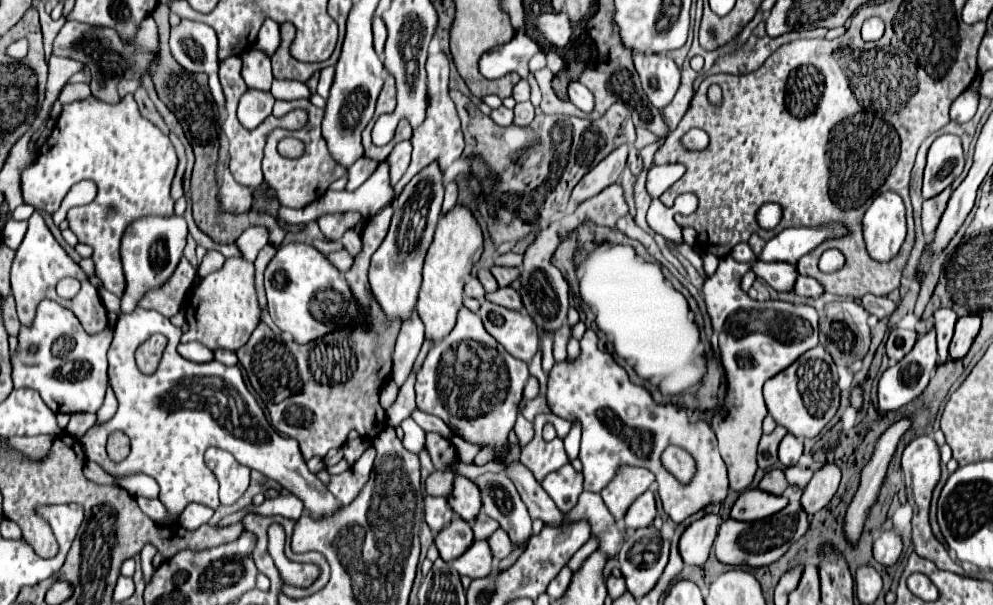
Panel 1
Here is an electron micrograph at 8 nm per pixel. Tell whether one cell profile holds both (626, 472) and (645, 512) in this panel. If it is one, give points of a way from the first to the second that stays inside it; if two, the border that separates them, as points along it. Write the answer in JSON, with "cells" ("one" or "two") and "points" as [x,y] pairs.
{"cells":"two","points":[[622,523],[625,518],[625,515],[628,513],[629,507],[643,493],[645,493],[647,489],[653,489]]}

